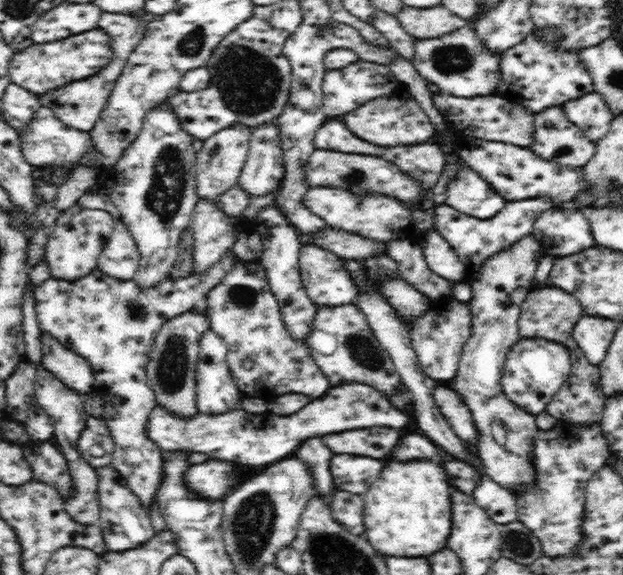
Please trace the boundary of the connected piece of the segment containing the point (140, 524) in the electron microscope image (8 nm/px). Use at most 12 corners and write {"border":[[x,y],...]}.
{"border":[[112,467],[96,469],[106,551],[156,535],[149,509]]}

